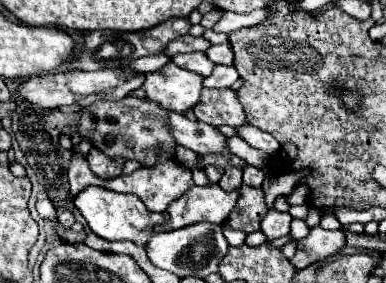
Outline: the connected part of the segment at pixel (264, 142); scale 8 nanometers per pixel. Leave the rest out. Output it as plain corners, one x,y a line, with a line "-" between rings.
244,124
242,128
234,128
234,130
236,130
236,136
240,136
244,142
248,142
256,150
262,150
266,154
276,154
280,150
278,140
274,136
262,132
260,128
254,128
250,124

